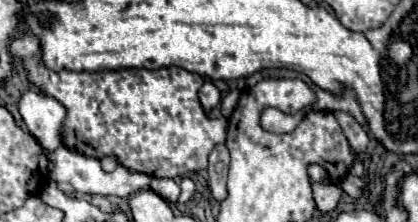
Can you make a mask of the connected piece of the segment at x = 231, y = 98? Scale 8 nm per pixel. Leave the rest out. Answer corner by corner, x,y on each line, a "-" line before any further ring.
231,91
231,93
227,93
223,97
223,101
221,101
221,113
223,113
223,117
227,117
227,119
231,117
233,109
237,105
237,99
239,99
239,91

